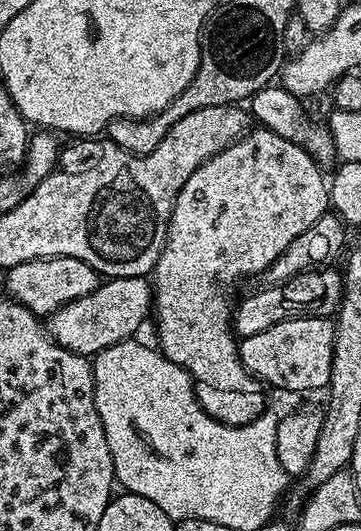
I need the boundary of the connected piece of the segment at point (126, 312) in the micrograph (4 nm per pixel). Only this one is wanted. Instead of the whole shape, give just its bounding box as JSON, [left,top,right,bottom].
[46,276,153,358]

